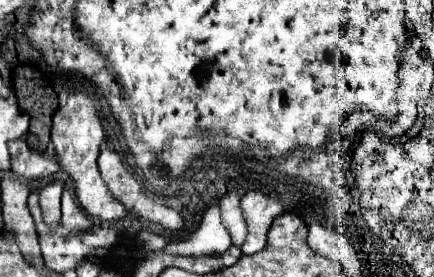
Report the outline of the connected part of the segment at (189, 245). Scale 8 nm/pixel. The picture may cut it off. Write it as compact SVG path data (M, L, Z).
M216 202L204 212L198 230L194 230L194 234L188 240L172 242L164 250L176 252L180 256L202 256L212 252L224 252L230 244L230 234L222 224L220 204Z

